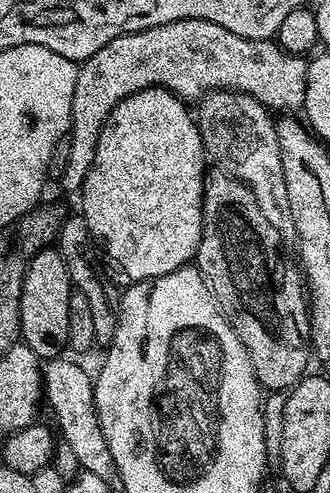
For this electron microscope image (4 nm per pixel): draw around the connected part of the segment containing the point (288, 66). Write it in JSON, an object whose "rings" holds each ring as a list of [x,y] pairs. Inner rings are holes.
{"rings":[[[179,20],[114,38],[114,42],[106,42],[102,50],[98,50],[89,60],[80,64],[78,82],[74,82],[72,128],[66,137],[70,142],[70,162],[63,174],[58,177],[58,184],[68,192],[79,193],[83,189],[86,174],[94,162],[100,131],[110,110],[114,110],[114,106],[118,106],[122,98],[130,98],[130,94],[138,90],[164,88],[185,102],[196,102],[207,96],[210,90],[235,89],[237,92],[246,93],[247,96],[253,96],[259,104],[273,113],[296,114],[304,107],[307,69],[308,60],[304,56],[285,52],[275,39],[238,38],[238,34],[230,34],[226,26],[218,26],[209,20]]]}

